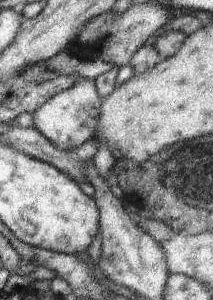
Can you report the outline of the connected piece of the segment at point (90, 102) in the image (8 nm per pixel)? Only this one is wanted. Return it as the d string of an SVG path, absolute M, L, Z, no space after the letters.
M88 78L74 83L71 88L57 93L32 114L33 127L61 150L79 148L96 133L98 121L94 118L98 115L101 97L96 92L94 81L95 79Z

